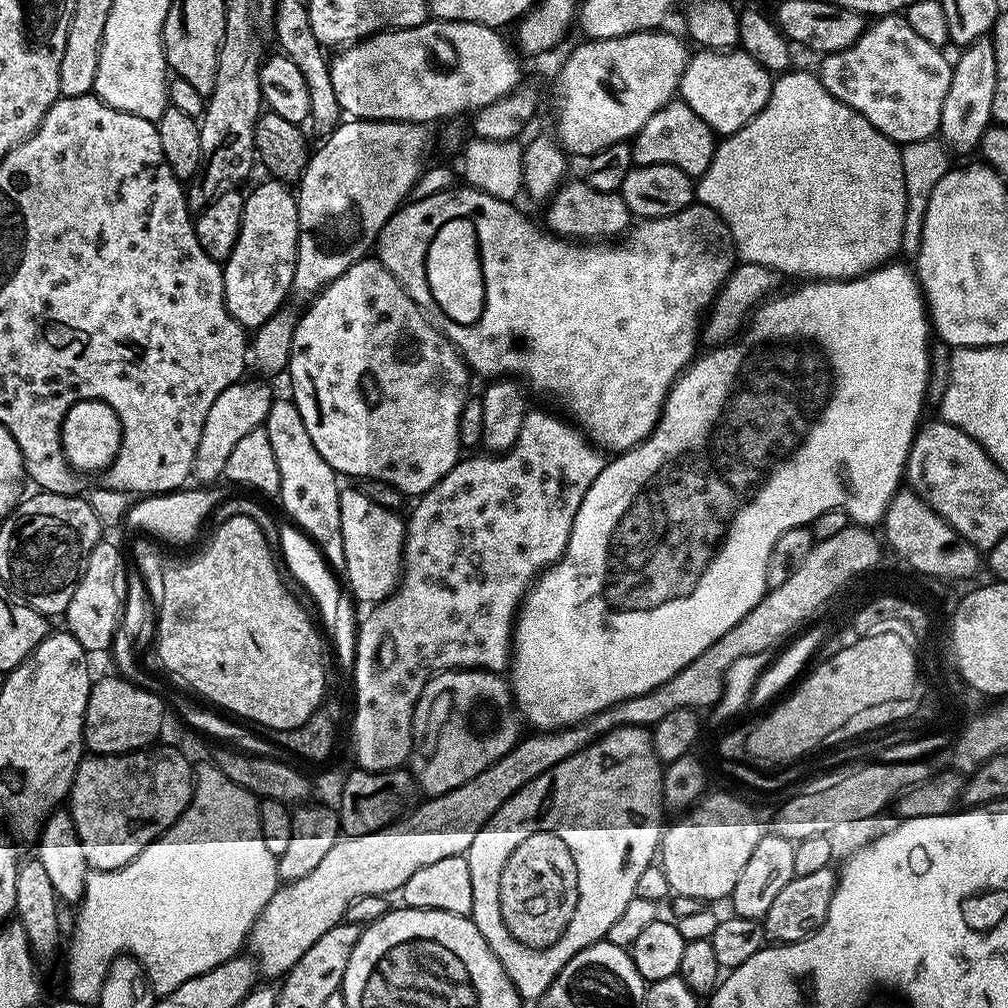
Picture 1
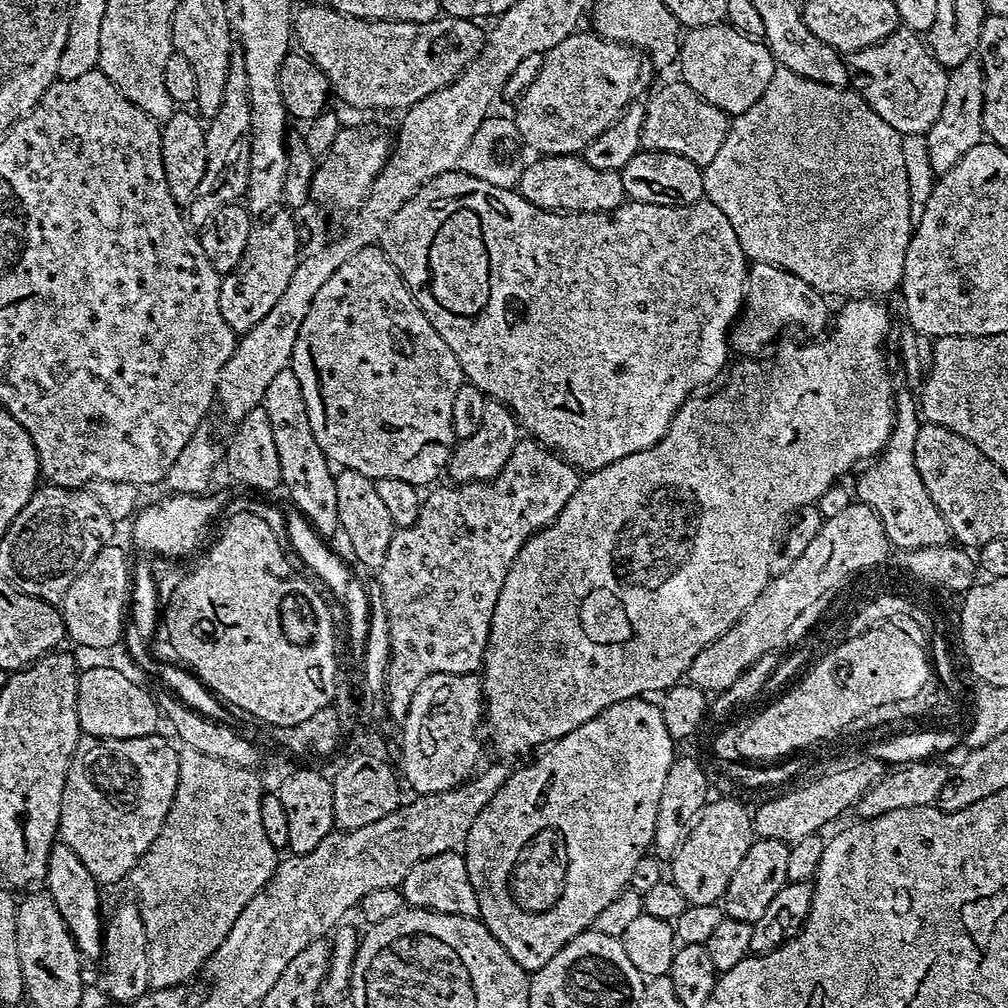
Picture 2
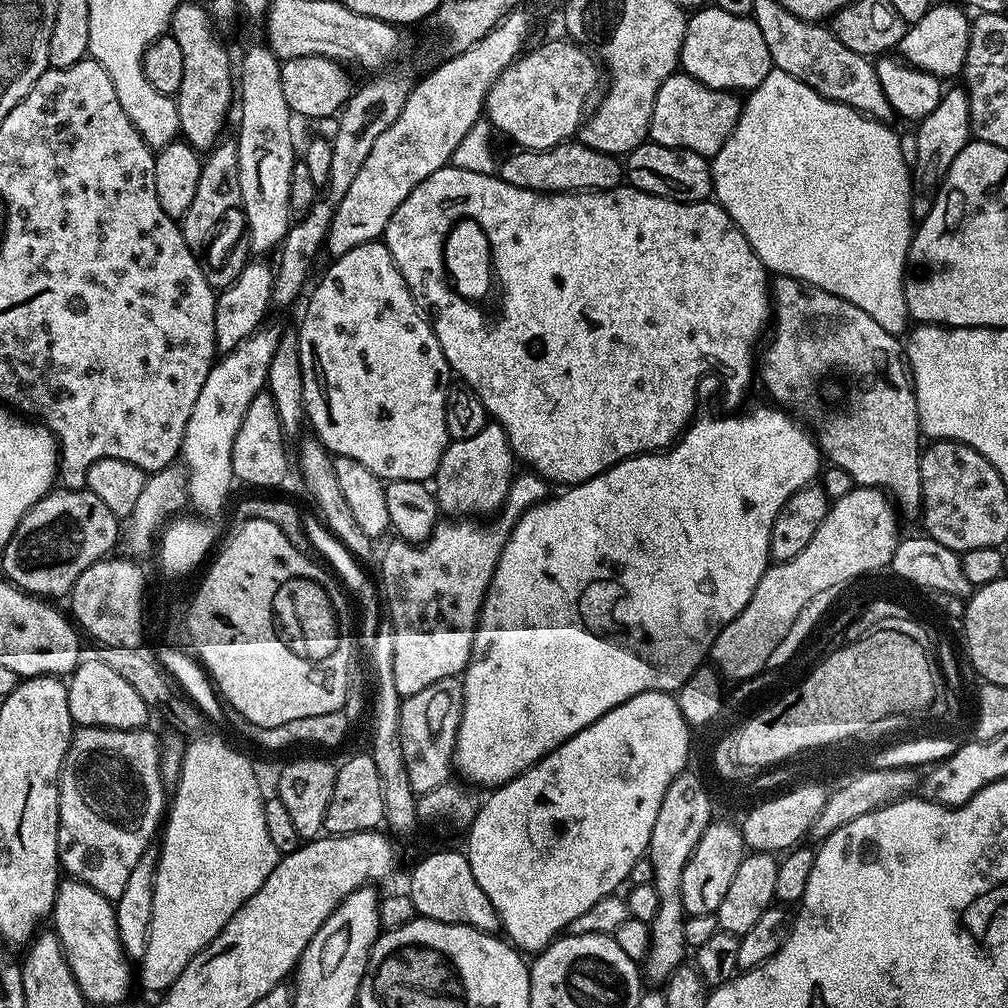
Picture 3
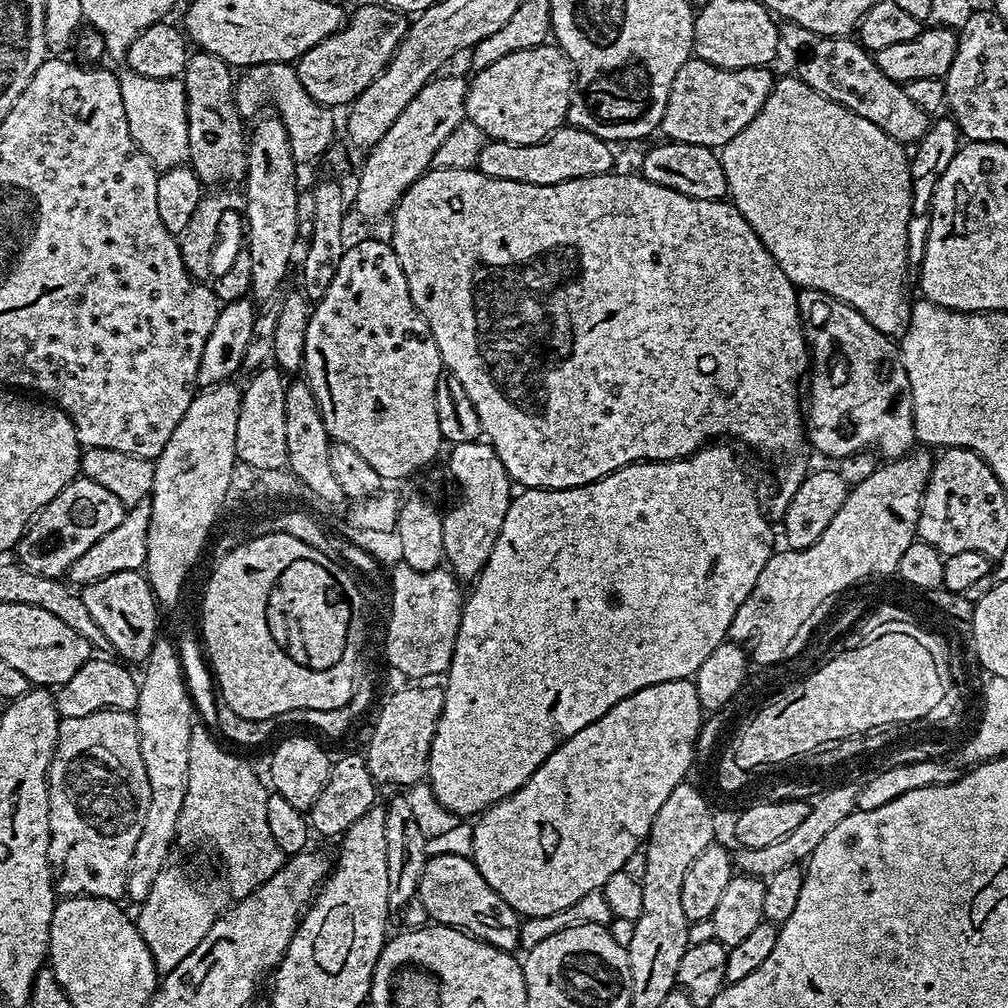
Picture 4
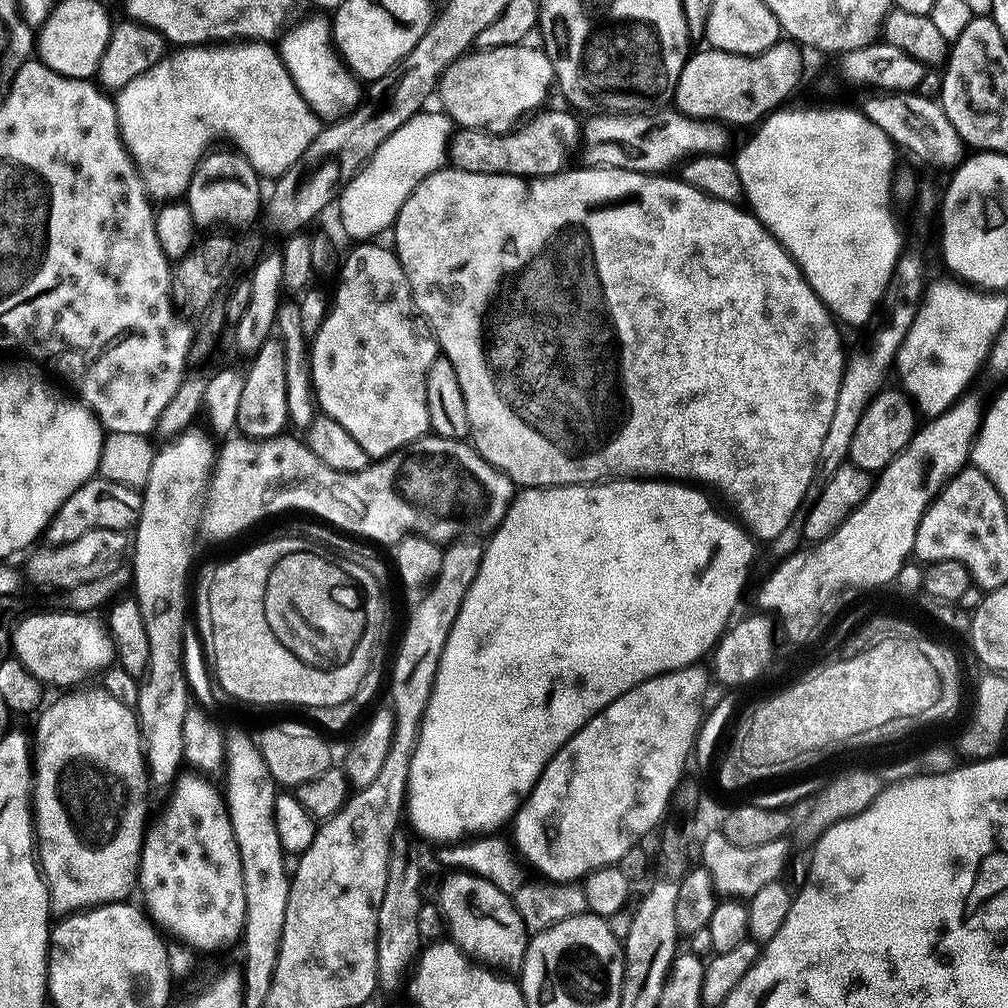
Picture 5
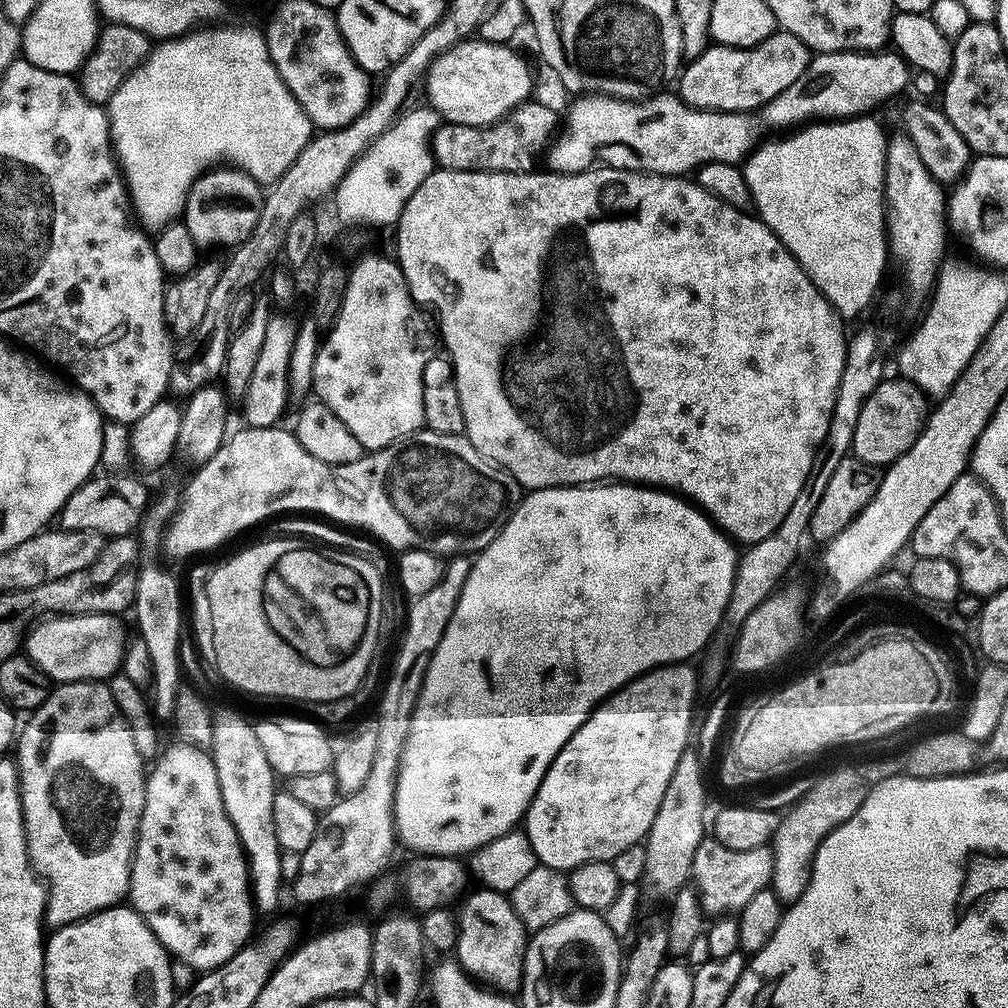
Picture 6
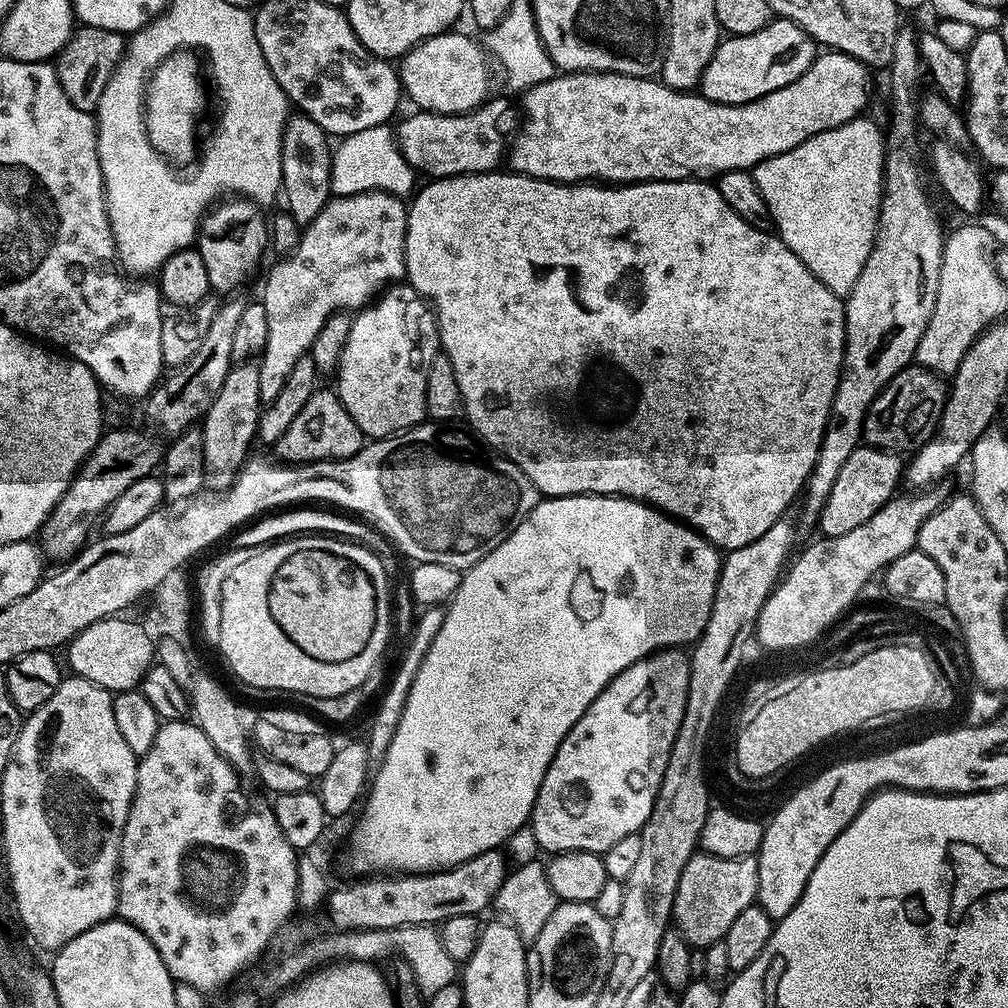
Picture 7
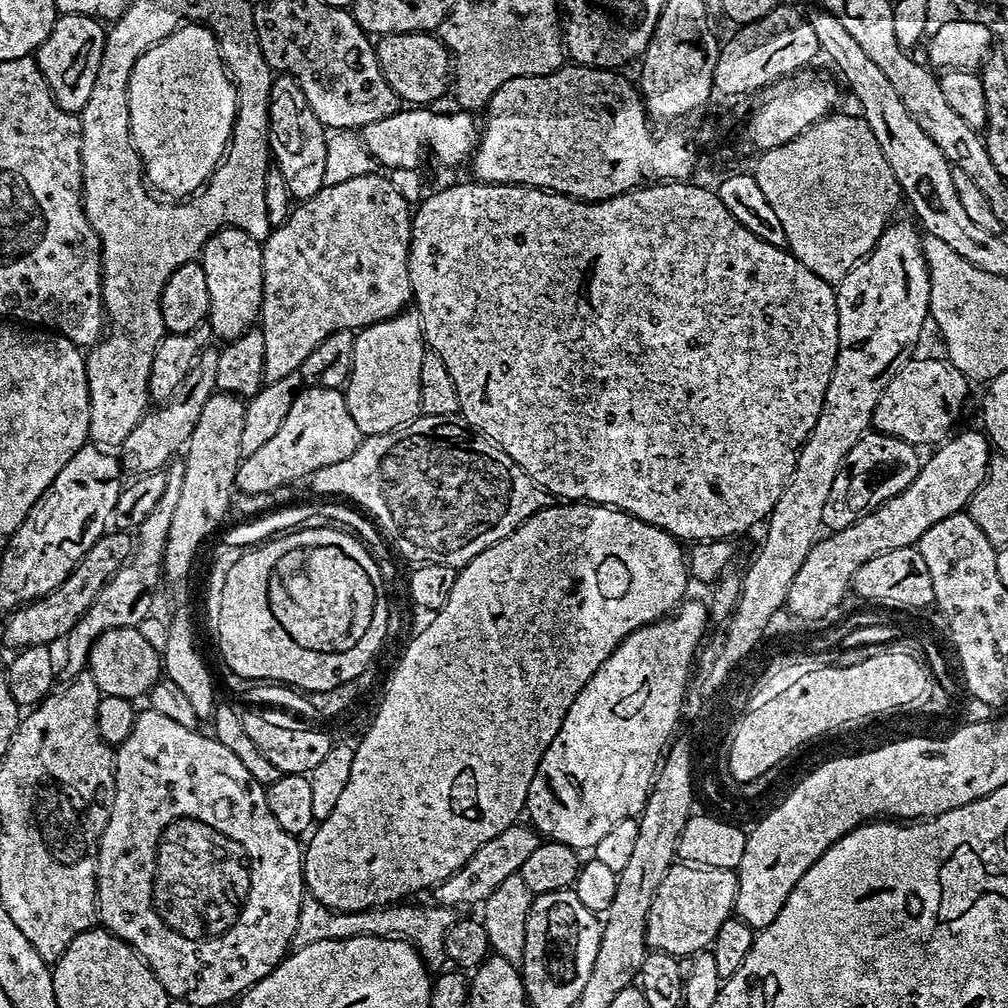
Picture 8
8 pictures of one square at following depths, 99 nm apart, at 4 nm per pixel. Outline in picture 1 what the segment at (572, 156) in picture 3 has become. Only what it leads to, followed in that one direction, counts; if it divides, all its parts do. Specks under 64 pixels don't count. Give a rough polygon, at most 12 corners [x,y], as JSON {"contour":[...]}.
{"contour":[[584,178],[547,201],[547,231],[573,242],[623,237],[634,217],[619,191]]}

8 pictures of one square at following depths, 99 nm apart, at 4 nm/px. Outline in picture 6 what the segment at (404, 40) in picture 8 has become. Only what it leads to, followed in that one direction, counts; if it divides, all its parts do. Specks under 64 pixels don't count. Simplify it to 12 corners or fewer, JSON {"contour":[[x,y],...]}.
{"contour":[[467,38],[432,61],[427,103],[484,126],[531,97],[507,43]]}

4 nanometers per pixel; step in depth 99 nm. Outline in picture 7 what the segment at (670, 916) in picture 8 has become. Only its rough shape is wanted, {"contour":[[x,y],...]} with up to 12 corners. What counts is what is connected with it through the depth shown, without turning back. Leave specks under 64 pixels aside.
{"contour":[[700,850],[678,878],[672,920],[693,949],[723,941],[754,903],[755,856]]}

